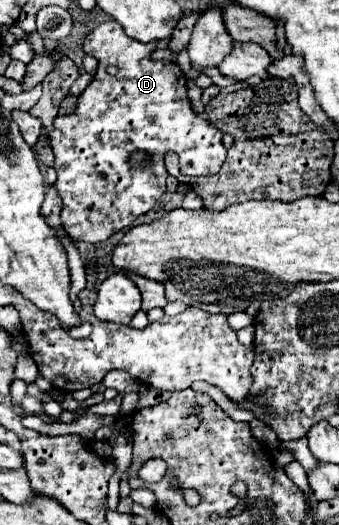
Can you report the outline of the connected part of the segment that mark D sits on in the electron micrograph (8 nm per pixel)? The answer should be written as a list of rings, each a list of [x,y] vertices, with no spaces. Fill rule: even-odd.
[[[108,20],[108,22],[104,22],[104,24],[98,24],[98,26],[84,38],[84,52],[88,52],[90,56],[94,56],[94,58],[100,62],[100,64],[98,64],[98,72],[94,74],[94,78],[92,78],[92,82],[88,84],[88,88],[80,94],[74,112],[72,112],[72,114],[66,114],[66,116],[58,116],[58,118],[54,120],[54,128],[46,134],[46,138],[48,138],[48,142],[50,142],[50,148],[52,148],[52,152],[54,152],[54,158],[56,158],[54,170],[56,170],[58,178],[56,178],[54,188],[56,188],[58,196],[62,198],[62,206],[64,206],[64,210],[62,210],[62,226],[64,226],[64,230],[68,232],[68,236],[70,236],[74,242],[78,242],[78,240],[90,242],[90,244],[104,242],[104,240],[108,240],[112,234],[120,232],[122,228],[128,228],[138,216],[150,212],[150,210],[154,208],[154,204],[160,200],[160,196],[166,192],[166,178],[168,178],[168,172],[166,172],[166,166],[164,166],[164,154],[166,154],[166,152],[176,152],[176,154],[178,154],[180,170],[183,175],[187,176],[210,176],[210,174],[216,174],[216,172],[220,170],[220,166],[224,164],[224,160],[226,160],[226,148],[224,148],[224,144],[222,144],[222,132],[216,130],[216,126],[212,126],[208,120],[198,118],[198,116],[192,112],[192,108],[190,108],[190,100],[188,100],[188,94],[186,94],[186,84],[188,84],[186,74],[184,74],[184,72],[180,70],[180,66],[178,66],[176,62],[172,62],[172,60],[164,60],[164,62],[152,60],[150,56],[152,56],[154,50],[156,50],[156,42],[150,42],[150,44],[136,42],[134,38],[130,38],[130,36],[124,34],[124,28],[122,28],[116,20]],[[108,66],[116,66],[118,72],[116,72],[116,74],[108,74],[108,72],[106,72]],[[134,152],[144,152],[144,154],[148,154],[148,156],[150,156],[150,162],[148,162],[146,166],[130,164],[130,156],[132,156]]]

